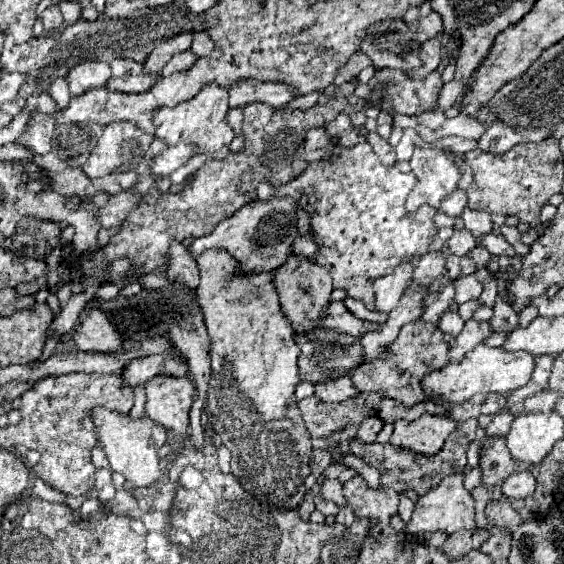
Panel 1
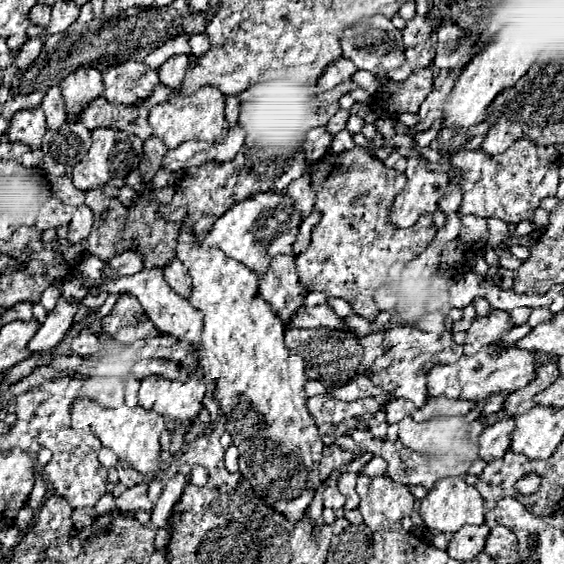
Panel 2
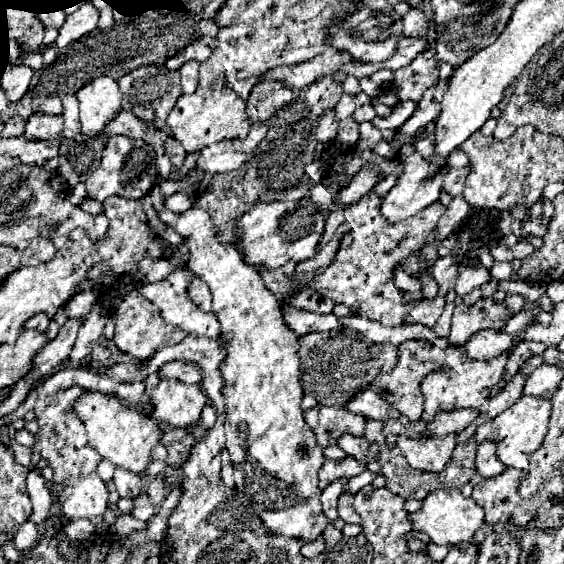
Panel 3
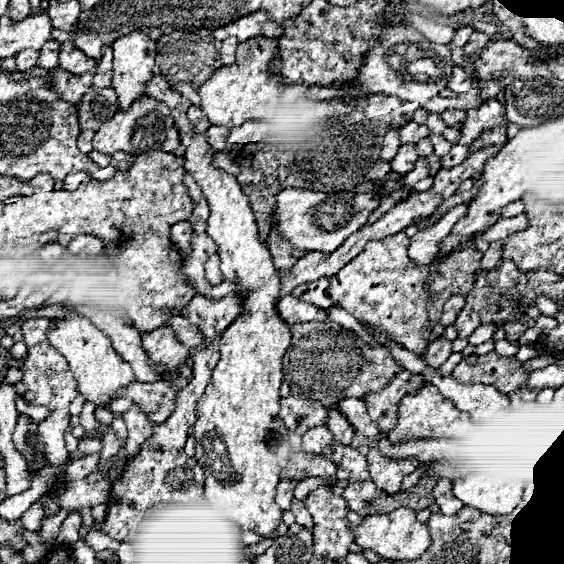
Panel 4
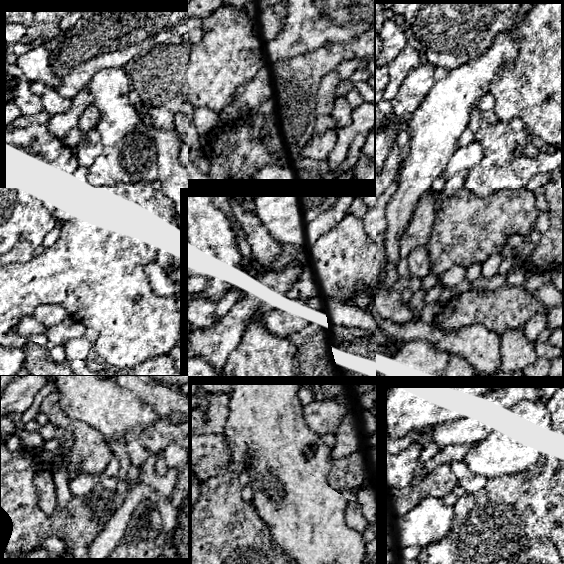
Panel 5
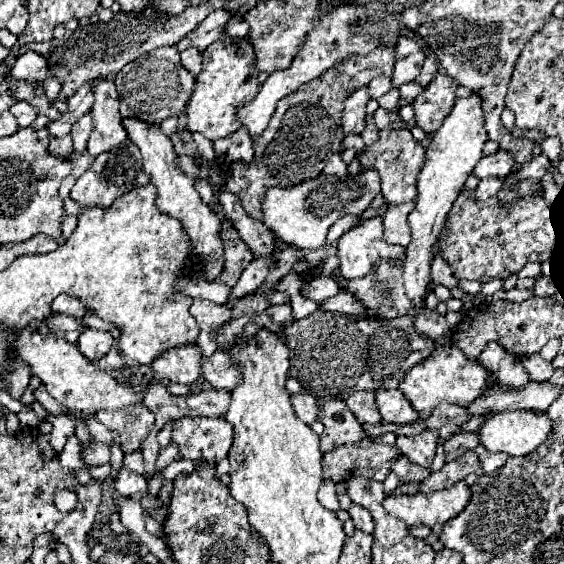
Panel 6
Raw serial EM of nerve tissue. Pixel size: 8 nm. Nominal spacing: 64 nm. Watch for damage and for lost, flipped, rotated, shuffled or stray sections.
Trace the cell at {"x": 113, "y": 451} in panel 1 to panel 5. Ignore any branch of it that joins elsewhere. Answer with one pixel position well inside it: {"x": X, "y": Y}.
{"x": 114, "y": 411}

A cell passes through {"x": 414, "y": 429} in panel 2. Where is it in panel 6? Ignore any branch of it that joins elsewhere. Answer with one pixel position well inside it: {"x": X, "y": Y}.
{"x": 421, "y": 450}

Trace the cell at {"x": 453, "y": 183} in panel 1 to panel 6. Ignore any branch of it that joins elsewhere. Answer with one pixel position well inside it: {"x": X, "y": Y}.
{"x": 397, "y": 233}

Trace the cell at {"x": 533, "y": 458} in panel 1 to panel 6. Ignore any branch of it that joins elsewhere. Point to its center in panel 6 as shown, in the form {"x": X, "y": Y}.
{"x": 517, "y": 434}

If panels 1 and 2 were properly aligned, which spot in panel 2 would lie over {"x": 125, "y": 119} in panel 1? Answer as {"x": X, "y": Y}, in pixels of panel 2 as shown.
{"x": 117, "y": 122}

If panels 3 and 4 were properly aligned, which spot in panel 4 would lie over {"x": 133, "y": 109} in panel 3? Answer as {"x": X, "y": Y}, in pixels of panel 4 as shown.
{"x": 164, "y": 70}

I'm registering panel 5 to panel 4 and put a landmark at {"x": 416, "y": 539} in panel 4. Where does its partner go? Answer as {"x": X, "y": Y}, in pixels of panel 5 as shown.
{"x": 442, "y": 524}

